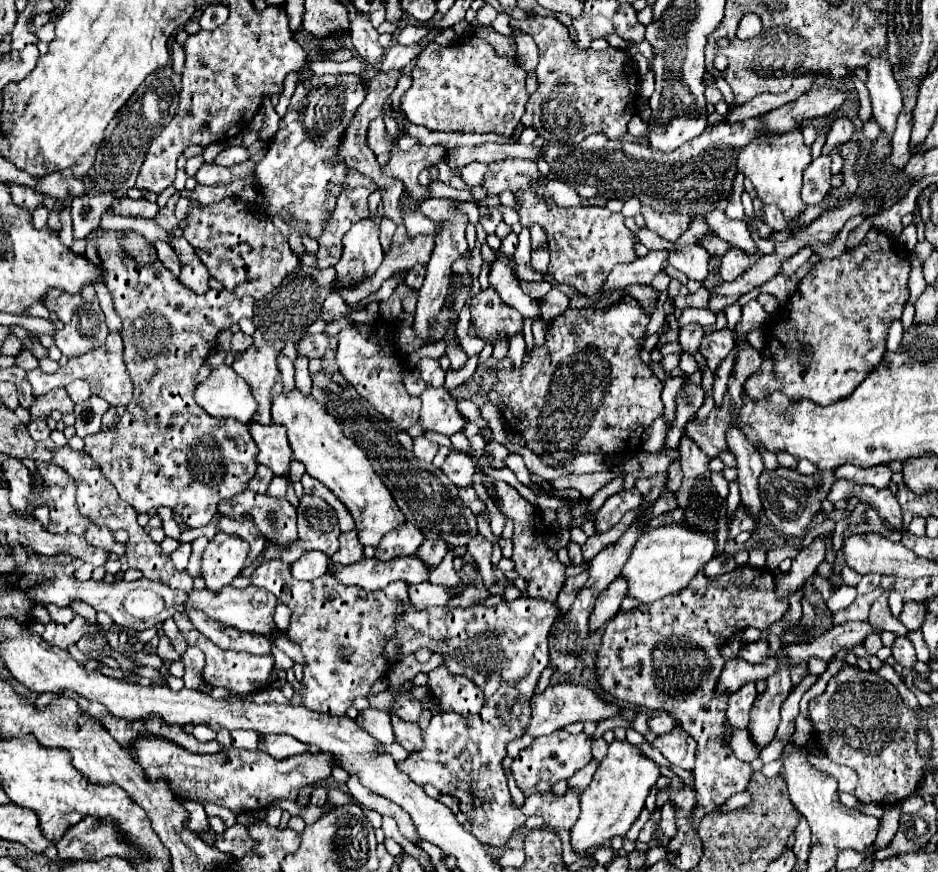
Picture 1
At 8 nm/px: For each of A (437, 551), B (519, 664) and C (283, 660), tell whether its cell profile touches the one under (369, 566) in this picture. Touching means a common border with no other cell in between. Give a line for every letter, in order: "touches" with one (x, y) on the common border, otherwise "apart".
A: touches (422, 561)
B: touches (363, 587)
C: apart

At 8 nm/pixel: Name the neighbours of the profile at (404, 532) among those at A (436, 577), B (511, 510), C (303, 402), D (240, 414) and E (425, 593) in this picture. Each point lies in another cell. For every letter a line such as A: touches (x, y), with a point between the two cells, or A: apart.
A: apart
B: apart
C: touches (390, 531)
D: apart
E: apart

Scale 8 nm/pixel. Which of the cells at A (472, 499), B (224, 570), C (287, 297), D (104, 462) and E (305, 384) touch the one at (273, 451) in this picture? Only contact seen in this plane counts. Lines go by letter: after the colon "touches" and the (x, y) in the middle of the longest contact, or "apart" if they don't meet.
A: apart
B: apart
C: touches (261, 423)
D: touches (254, 442)
E: apart

